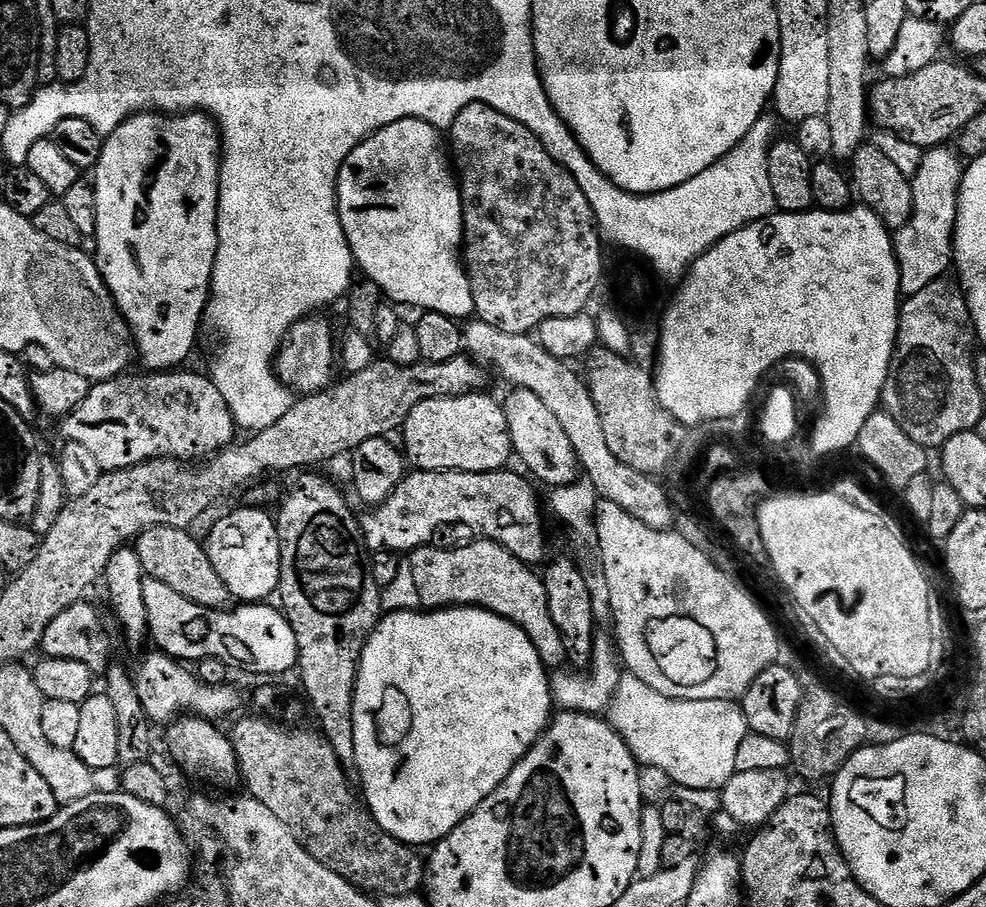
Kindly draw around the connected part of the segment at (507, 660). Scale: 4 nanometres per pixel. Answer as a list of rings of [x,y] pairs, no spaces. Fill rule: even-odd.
[[[448,607],[438,608],[435,610],[417,610],[411,612],[389,612],[381,615],[379,624],[370,634],[370,638],[366,642],[366,646],[362,650],[362,658],[360,659],[360,669],[358,670],[358,678],[356,679],[356,689],[354,690],[354,754],[356,755],[356,765],[360,771],[360,784],[362,785],[362,796],[366,801],[366,807],[372,816],[378,822],[378,826],[382,826],[382,830],[389,832],[395,840],[401,840],[403,844],[413,846],[421,846],[420,844],[428,844],[434,846],[439,840],[444,840],[450,835],[456,827],[461,824],[466,817],[472,813],[475,808],[480,807],[480,803],[498,787],[503,780],[510,774],[510,770],[514,770],[514,766],[523,756],[528,753],[529,748],[536,743],[544,734],[545,728],[548,727],[554,716],[554,705],[552,703],[552,685],[550,683],[550,672],[545,667],[542,657],[539,656],[538,650],[535,649],[534,642],[530,637],[516,625],[514,622],[502,617],[497,613],[491,612],[489,609],[479,607]]]

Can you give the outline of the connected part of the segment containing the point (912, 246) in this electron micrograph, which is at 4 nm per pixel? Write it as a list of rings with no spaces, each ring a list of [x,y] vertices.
[[[941,146],[925,151],[918,174],[911,177],[914,210],[906,226],[895,229],[893,244],[899,264],[900,290],[905,297],[921,293],[926,286],[947,275],[954,262],[956,215],[965,165],[951,147]]]

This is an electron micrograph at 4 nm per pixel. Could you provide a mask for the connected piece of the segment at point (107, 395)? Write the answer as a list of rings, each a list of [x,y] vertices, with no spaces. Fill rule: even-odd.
[[[152,370],[148,376],[132,376],[133,374],[121,374],[114,380],[96,382],[89,387],[88,396],[81,404],[75,405],[72,413],[63,417],[60,432],[67,442],[78,442],[81,446],[86,446],[86,450],[94,453],[94,459],[98,461],[98,466],[102,466],[105,472],[122,470],[123,468],[133,468],[139,464],[144,464],[148,460],[174,459],[181,462],[200,462],[205,458],[211,458],[222,448],[227,448],[229,444],[237,439],[238,429],[236,419],[230,414],[230,406],[226,406],[226,398],[218,394],[218,386],[207,375],[199,376],[196,372],[184,372],[185,370]]]

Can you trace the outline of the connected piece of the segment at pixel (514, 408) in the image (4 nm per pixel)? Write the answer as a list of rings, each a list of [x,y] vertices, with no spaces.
[[[513,387],[502,403],[506,422],[512,439],[512,451],[529,468],[533,477],[537,476],[549,489],[561,488],[567,484],[575,484],[578,479],[578,461],[576,451],[570,446],[570,438],[566,438],[566,430],[558,423],[558,418],[550,414],[550,406],[525,388]]]

